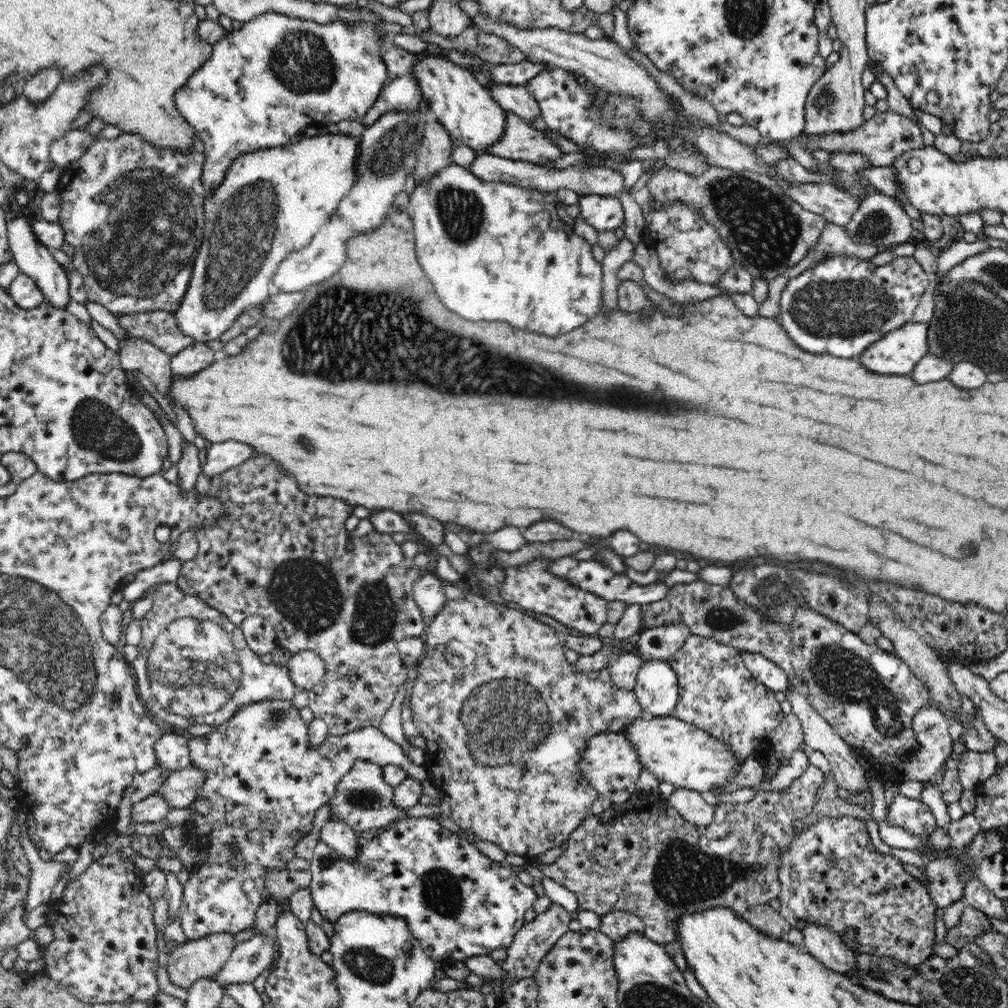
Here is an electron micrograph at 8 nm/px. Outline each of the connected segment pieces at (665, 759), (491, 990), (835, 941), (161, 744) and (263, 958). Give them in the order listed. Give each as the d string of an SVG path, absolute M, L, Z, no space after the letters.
M675 715L648 716L631 724L624 732L633 742L639 759L659 781L669 782L675 788L699 793L724 792L725 787L738 776L744 760L738 760L731 746L714 738L705 730L685 723Z
M552 902L546 912L536 914L532 921L524 923L522 928L514 934L512 944L506 948L506 957L496 962L498 963L498 967L502 969L502 973L504 973L502 980L492 980L491 978L482 977L481 992L485 996L492 994L498 1000L508 985L514 984L523 978L532 977L542 957L556 944L556 940L560 936L564 936L566 931L569 930L568 922L571 920L570 914L571 912L564 909L562 905Z
M806 922L798 929L802 932L803 943L808 948L808 953L830 970L844 975L856 966L856 957L852 949L844 945L840 935L828 926L817 922Z
M170 730L155 742L155 753L159 766L179 771L191 765L188 735Z
M261 933L238 943L215 978L223 988L232 982L254 982L274 962L275 943L276 938Z

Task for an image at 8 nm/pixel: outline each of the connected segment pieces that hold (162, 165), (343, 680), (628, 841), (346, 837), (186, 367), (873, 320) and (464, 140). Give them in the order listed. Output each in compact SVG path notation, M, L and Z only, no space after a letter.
M122 133L118 138L112 140L98 138L78 160L71 162L61 170L61 180L56 190L61 202L59 223L65 232L65 242L71 244L75 249L72 258L73 268L81 274L88 299L92 299L93 302L101 304L115 314L136 314L136 312L146 312L146 310L164 310L170 313L176 310L176 306L180 306L186 288L188 288L188 282L190 282L196 252L203 240L202 232L204 232L205 220L203 204L208 197L206 187L202 183L204 161L204 143L197 133L194 134L192 146L188 146L188 150L181 150L181 148L173 146L166 146L166 148L156 146L148 142L147 138L141 134Z
M268 456L250 458L246 462L211 478L209 496L215 496L225 506L225 517L216 523L214 528L195 530L199 548L193 560L184 562L179 578L176 579L176 587L185 596L200 598L211 608L218 610L235 625L239 625L245 618L252 614L259 614L268 619L275 628L277 644L284 646L290 653L298 651L314 651L324 662L325 676L315 687L308 692L308 707L314 718L322 719L329 728L329 734L342 736L364 727L379 728L382 717L388 712L390 706L398 694L398 686L408 684L412 679L412 668L402 663L398 653L397 642L406 637L422 636L426 630L426 624L422 621L419 607L414 601L414 585L422 576L426 576L433 568L420 569L412 558L406 558L400 545L397 545L388 534L369 533L367 537L360 538L354 543L349 543L349 532L344 528L344 521L352 512L352 506L334 498L318 498L308 496L298 489L294 477L274 467Z
M810 765L784 792L764 789L748 802L714 806L714 820L708 826L685 821L658 792L640 793L624 802L612 802L602 814L585 816L571 832L567 848L556 861L544 864L535 859L528 860L528 864L574 892L582 911L602 916L614 909L627 910L644 921L646 938L664 945L674 942L674 922L682 914L727 906L743 915L748 906L766 904L779 895L781 854L808 828L808 825L796 828L794 824L813 812L822 782L824 774L820 768Z
M331 815L320 830L320 840L325 842L338 856L352 860L356 858L361 836L356 834L342 818Z
M194 343L171 355L170 364L176 376L189 376L200 372L214 362L214 351L207 343Z
M836 255L820 261L788 282L781 292L778 317L782 320L783 330L800 349L817 355L854 359L887 332L912 322L919 298L930 284L928 276L914 257L894 257L892 262L876 266L866 259Z
M414 52L417 62L413 67L424 103L435 115L435 120L462 145L482 153L496 142L506 127L507 112L492 99L484 83L469 69L452 62L442 52Z

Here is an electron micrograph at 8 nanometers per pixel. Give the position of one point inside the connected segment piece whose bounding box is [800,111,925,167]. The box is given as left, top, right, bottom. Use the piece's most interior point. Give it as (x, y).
(884, 138)

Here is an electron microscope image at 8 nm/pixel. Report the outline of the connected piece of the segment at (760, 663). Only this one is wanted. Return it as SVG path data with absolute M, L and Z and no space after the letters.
M740 651L742 661L753 678L768 690L780 692L790 688L791 681L788 676L774 662L771 662L763 654L758 652Z

